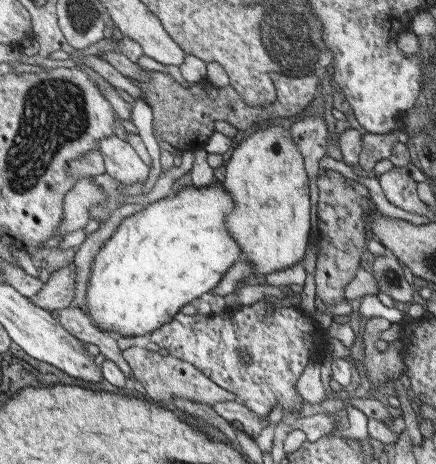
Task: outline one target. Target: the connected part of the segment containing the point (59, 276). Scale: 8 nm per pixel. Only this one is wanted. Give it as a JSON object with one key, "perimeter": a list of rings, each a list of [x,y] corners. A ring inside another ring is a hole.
{"perimeter":[[[56,264],[56,270],[41,285],[41,289],[37,291],[37,294],[28,297],[28,300],[50,311],[65,308],[69,306],[75,296],[74,283],[74,264]]]}

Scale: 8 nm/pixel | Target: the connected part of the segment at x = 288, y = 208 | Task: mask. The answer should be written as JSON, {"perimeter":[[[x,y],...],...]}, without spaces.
{"perimeter":[[[277,126],[259,128],[241,140],[224,169],[221,186],[234,203],[226,227],[245,252],[245,261],[253,264],[253,274],[266,275],[300,262],[311,228],[309,192],[303,158],[288,130]]]}

